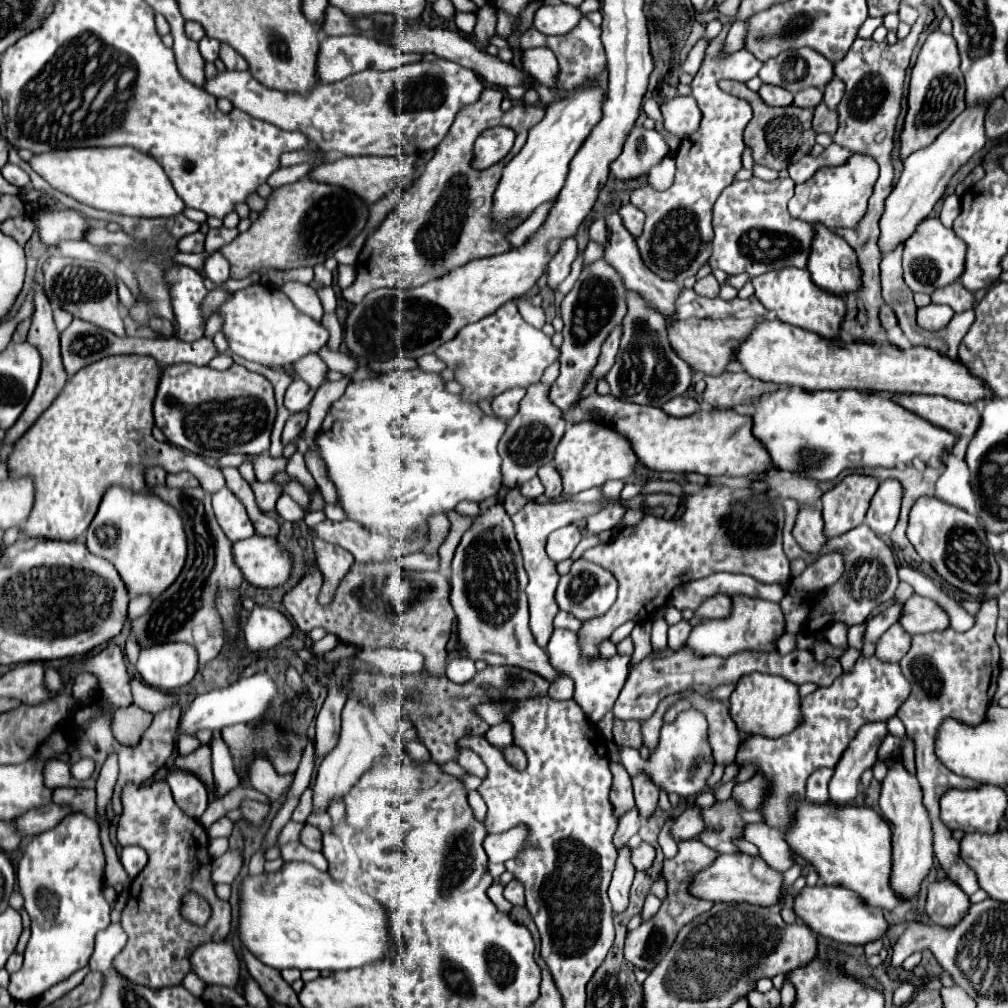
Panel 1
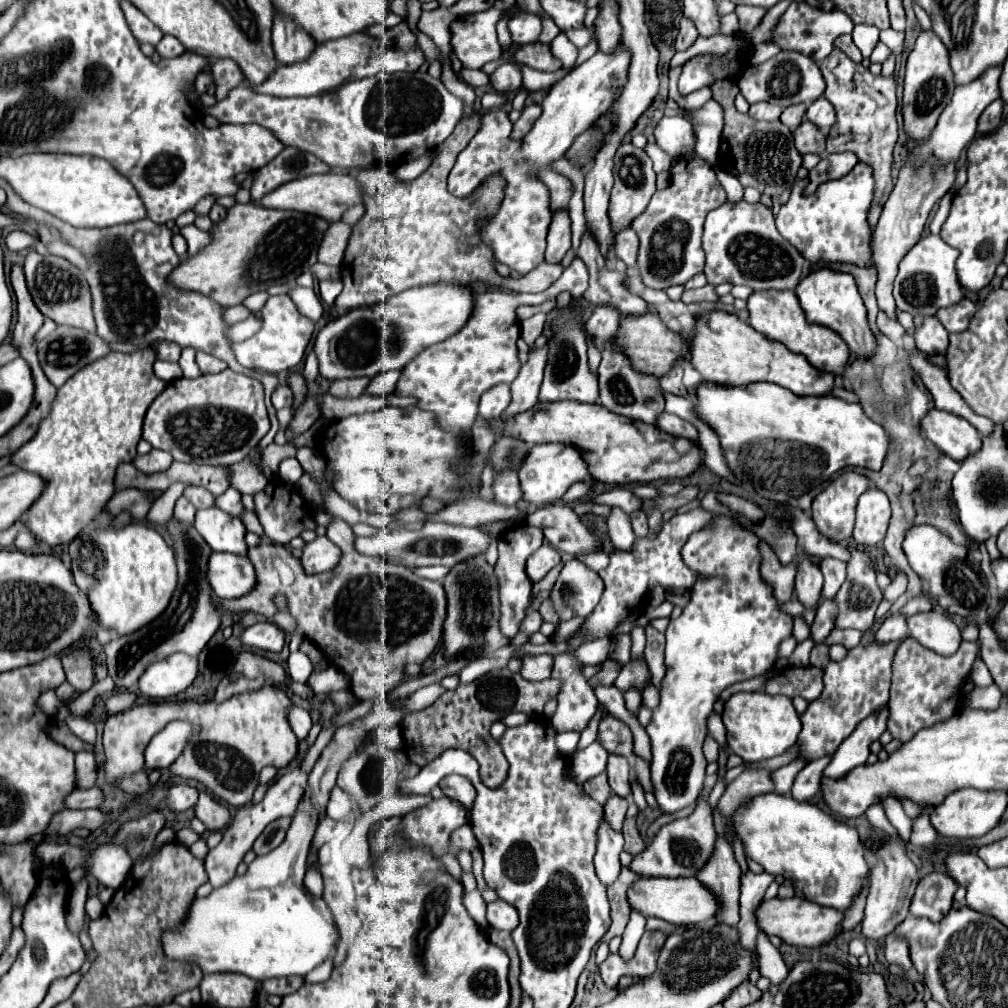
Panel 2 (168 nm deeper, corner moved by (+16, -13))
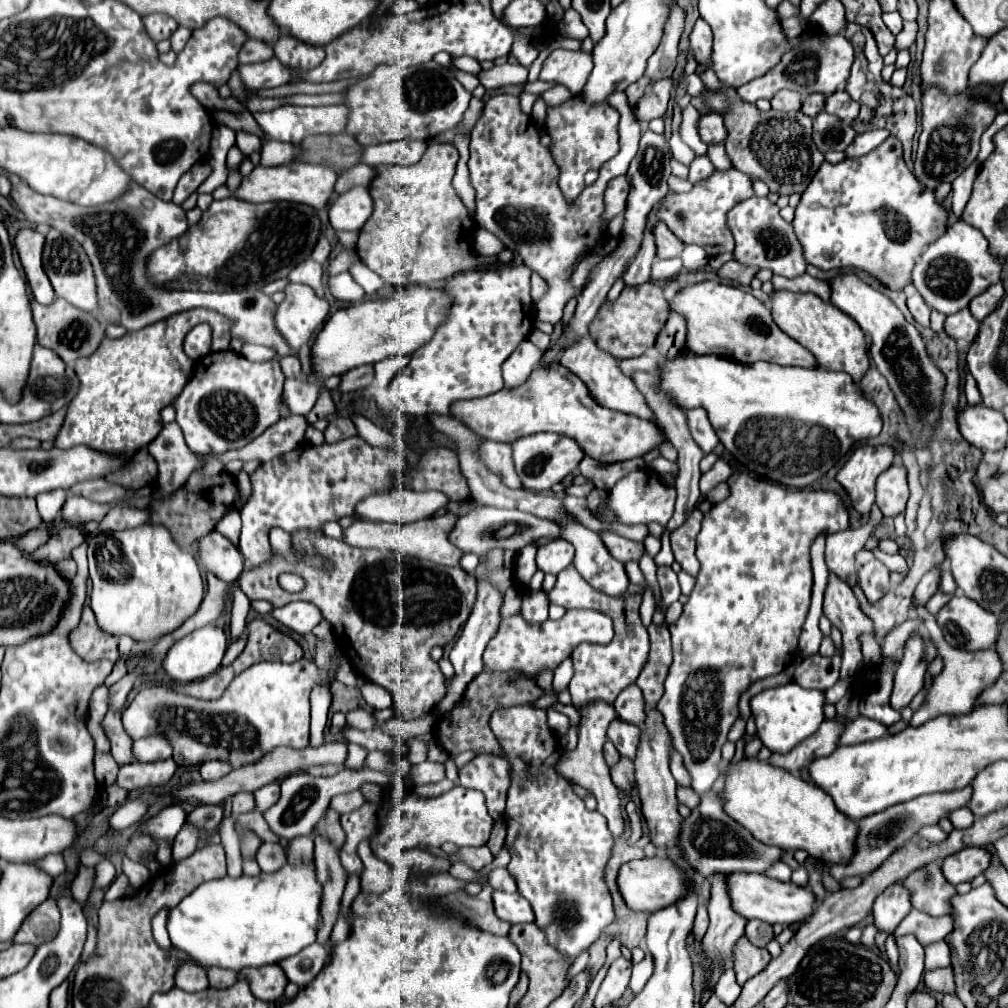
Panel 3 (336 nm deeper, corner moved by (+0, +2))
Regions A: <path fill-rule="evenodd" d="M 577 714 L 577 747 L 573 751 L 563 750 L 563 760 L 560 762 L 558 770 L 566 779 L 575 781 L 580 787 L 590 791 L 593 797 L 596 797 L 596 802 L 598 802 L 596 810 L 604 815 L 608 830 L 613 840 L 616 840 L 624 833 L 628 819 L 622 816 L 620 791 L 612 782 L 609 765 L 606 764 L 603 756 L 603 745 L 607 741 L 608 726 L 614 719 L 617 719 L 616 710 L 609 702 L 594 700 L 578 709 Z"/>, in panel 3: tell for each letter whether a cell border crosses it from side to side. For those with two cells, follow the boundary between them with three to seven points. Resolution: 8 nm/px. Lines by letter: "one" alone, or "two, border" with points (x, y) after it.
A: one

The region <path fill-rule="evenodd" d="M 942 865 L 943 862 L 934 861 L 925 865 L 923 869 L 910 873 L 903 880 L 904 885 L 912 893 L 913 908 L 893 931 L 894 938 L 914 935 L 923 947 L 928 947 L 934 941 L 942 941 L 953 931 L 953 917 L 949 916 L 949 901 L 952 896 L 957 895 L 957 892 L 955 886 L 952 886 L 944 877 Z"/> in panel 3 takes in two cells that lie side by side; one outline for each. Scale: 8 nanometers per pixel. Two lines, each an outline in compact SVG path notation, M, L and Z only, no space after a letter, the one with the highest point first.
M934 861L903 880L912 893L913 908L932 917L949 914L950 898L957 895L955 886L944 877L942 865L943 862Z
M912 908L893 931L893 937L914 935L923 947L928 947L934 941L945 939L951 931L953 931L953 917L949 914L932 917Z

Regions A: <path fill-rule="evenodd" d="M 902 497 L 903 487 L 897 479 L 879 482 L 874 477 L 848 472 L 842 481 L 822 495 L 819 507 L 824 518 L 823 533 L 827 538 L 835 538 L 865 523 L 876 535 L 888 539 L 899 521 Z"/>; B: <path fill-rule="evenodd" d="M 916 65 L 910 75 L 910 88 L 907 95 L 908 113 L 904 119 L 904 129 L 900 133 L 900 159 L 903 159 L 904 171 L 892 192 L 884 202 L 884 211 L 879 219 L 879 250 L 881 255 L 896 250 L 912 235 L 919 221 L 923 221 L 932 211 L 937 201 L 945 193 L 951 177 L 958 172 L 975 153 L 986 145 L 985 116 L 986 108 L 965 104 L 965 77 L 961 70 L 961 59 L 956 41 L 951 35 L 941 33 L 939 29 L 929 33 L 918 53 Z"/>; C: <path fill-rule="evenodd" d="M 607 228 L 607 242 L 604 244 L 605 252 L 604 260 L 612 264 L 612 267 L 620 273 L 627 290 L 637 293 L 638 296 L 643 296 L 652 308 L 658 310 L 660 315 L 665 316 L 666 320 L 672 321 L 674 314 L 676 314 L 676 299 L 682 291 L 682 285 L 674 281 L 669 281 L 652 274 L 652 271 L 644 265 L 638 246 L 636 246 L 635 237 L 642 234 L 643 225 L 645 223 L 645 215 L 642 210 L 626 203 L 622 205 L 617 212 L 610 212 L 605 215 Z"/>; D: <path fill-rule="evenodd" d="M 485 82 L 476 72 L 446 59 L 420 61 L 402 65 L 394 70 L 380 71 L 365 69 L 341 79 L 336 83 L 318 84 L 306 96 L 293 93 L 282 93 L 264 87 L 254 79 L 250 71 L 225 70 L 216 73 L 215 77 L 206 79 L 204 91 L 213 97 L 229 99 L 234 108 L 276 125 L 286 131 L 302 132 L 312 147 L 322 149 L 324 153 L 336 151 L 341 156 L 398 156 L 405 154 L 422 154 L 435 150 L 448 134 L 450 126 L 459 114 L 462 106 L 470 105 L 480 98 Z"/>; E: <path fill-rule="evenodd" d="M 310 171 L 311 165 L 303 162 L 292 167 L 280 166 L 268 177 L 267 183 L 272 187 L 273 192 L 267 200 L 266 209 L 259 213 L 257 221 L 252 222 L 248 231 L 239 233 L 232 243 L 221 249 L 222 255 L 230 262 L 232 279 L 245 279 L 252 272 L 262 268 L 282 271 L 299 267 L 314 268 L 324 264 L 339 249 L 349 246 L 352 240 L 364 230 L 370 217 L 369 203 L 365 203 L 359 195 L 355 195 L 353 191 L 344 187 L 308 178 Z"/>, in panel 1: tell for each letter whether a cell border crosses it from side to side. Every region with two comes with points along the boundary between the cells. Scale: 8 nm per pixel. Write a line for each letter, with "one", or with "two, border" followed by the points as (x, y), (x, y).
A: two, border (879, 482), (869, 500), (864, 522)
B: two, border (967, 106), (930, 144), (912, 152), (904, 160)
C: two, border (617, 212), (623, 226), (634, 238)
D: one
E: two, border (306, 176), (295, 182), (277, 186), (273, 189)

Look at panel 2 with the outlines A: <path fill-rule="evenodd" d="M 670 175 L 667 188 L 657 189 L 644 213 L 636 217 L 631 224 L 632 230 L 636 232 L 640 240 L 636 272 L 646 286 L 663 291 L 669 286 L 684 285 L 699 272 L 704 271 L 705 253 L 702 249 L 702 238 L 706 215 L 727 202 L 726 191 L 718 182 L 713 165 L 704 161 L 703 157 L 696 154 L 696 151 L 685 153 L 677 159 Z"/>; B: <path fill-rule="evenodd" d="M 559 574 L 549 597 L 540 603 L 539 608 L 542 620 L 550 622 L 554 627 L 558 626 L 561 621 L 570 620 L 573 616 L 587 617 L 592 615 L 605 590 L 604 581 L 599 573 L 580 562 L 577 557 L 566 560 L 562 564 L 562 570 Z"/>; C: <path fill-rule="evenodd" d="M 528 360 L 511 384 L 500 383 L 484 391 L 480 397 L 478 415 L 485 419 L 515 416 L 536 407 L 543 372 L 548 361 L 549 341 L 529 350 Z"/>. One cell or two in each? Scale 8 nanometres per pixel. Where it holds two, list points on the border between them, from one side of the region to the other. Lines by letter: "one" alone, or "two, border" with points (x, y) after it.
A: one
B: two, border (550, 596), (556, 613), (561, 620)
C: two, border (509, 385), (511, 399), (503, 414)

